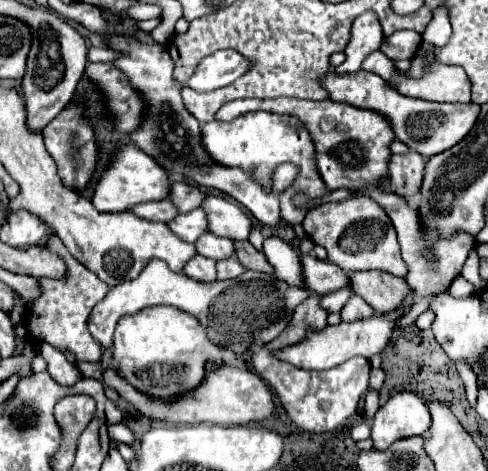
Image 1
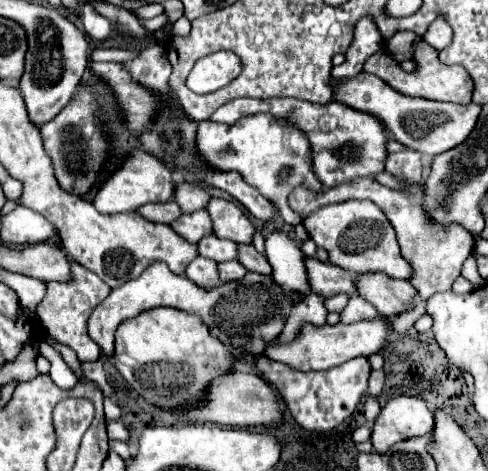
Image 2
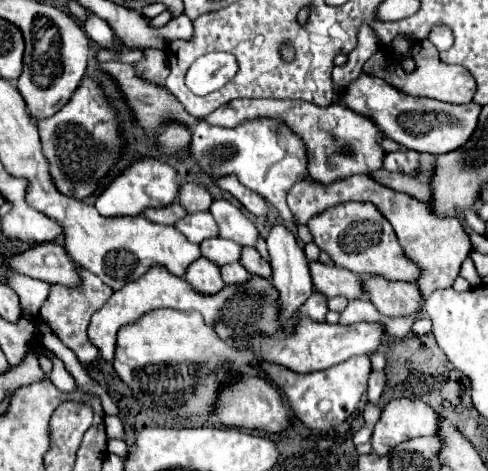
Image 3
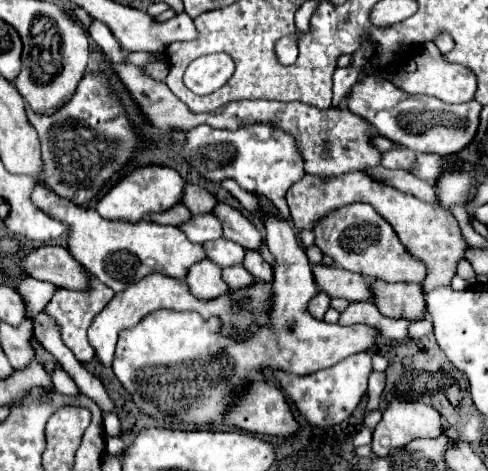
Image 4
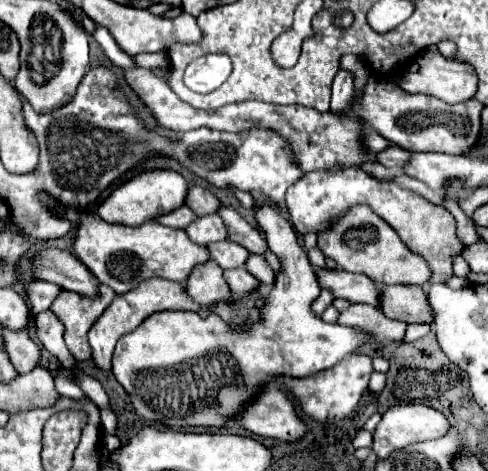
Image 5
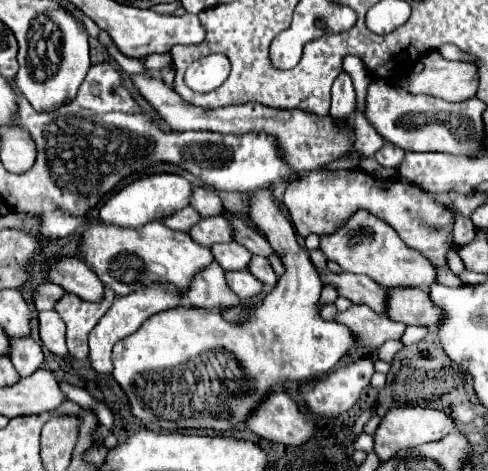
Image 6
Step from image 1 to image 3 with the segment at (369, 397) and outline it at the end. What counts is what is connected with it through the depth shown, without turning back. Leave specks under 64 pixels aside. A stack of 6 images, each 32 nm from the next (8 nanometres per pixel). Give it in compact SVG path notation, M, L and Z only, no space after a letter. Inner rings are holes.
M366 402L366 408L364 408L364 420L368 426L374 426L380 418L380 406L378 404L372 404L372 402Z

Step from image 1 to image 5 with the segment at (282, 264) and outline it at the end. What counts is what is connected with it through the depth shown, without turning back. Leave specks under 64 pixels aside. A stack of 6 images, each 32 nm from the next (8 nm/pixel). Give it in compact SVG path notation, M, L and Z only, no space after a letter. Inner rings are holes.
M256 204L256 220L266 232L266 242L270 252L280 260L280 272L276 272L274 288L266 298L266 304L260 308L260 320L252 324L250 330L232 332L222 322L220 316L210 314L202 318L198 312L186 310L164 310L148 316L136 330L124 334L114 350L112 372L116 380L130 394L136 412L146 420L166 420L170 428L180 426L228 426L228 418L236 414L244 400L250 400L258 386L268 384L278 376L312 376L320 370L336 366L344 356L356 352L360 346L370 342L368 332L362 328L350 328L340 324L328 324L322 318L312 316L310 302L320 294L320 286L312 264L308 262L306 250L298 244L292 224L280 216L274 206Z

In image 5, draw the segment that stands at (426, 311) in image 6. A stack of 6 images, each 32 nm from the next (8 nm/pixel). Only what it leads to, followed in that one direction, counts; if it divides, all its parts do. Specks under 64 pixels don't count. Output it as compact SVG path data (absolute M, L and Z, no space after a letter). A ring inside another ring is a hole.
M376 284L380 296L380 312L392 320L432 322L432 310L426 300L426 290L422 286L406 284Z

